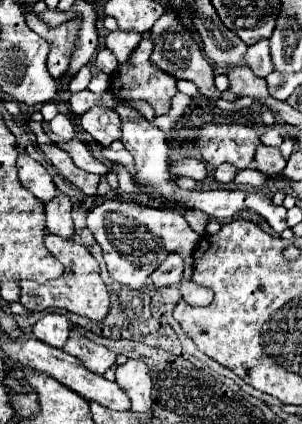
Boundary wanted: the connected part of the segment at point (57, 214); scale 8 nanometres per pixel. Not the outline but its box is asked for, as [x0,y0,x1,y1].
[44,195,74,239]

